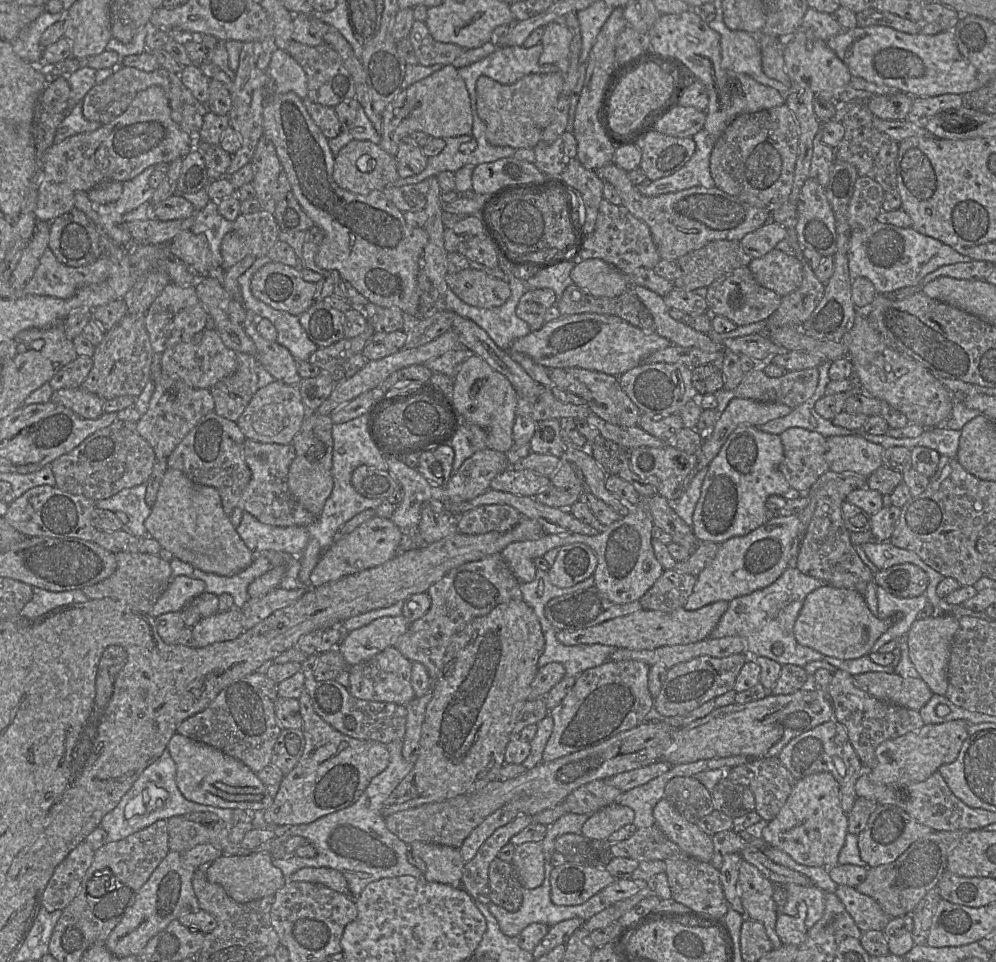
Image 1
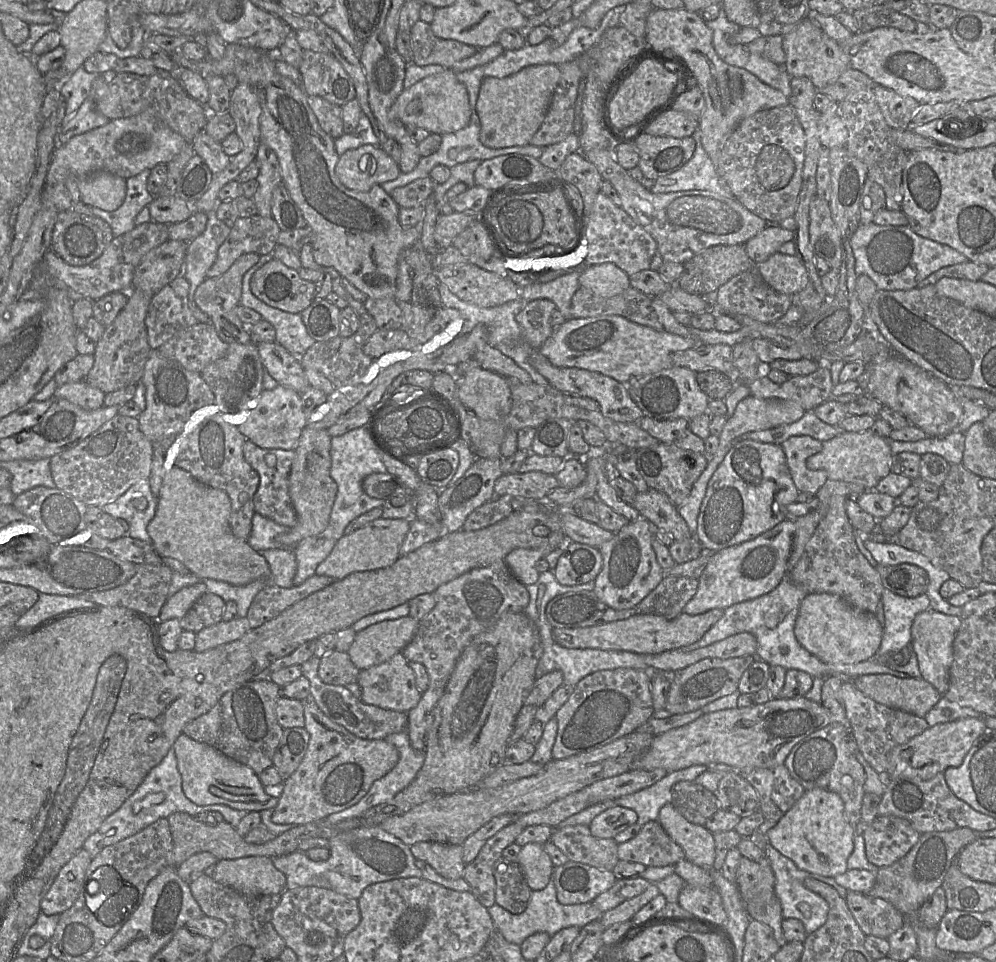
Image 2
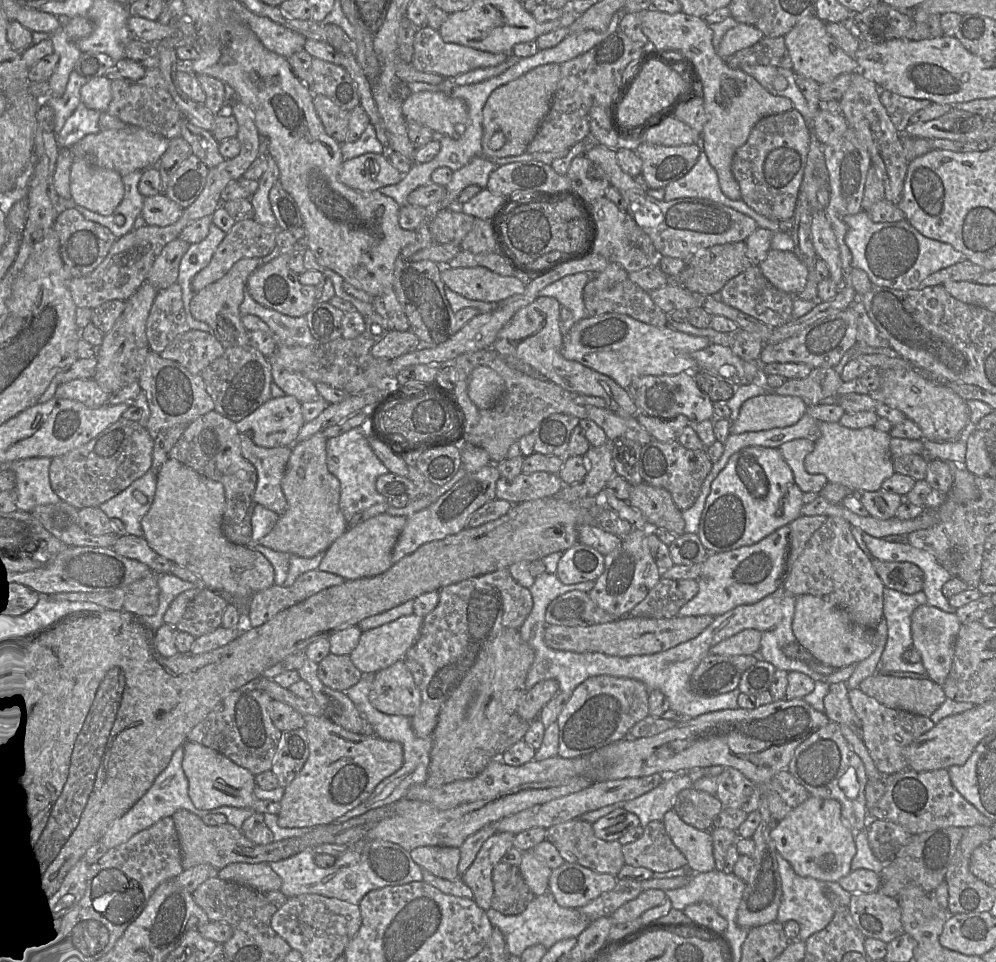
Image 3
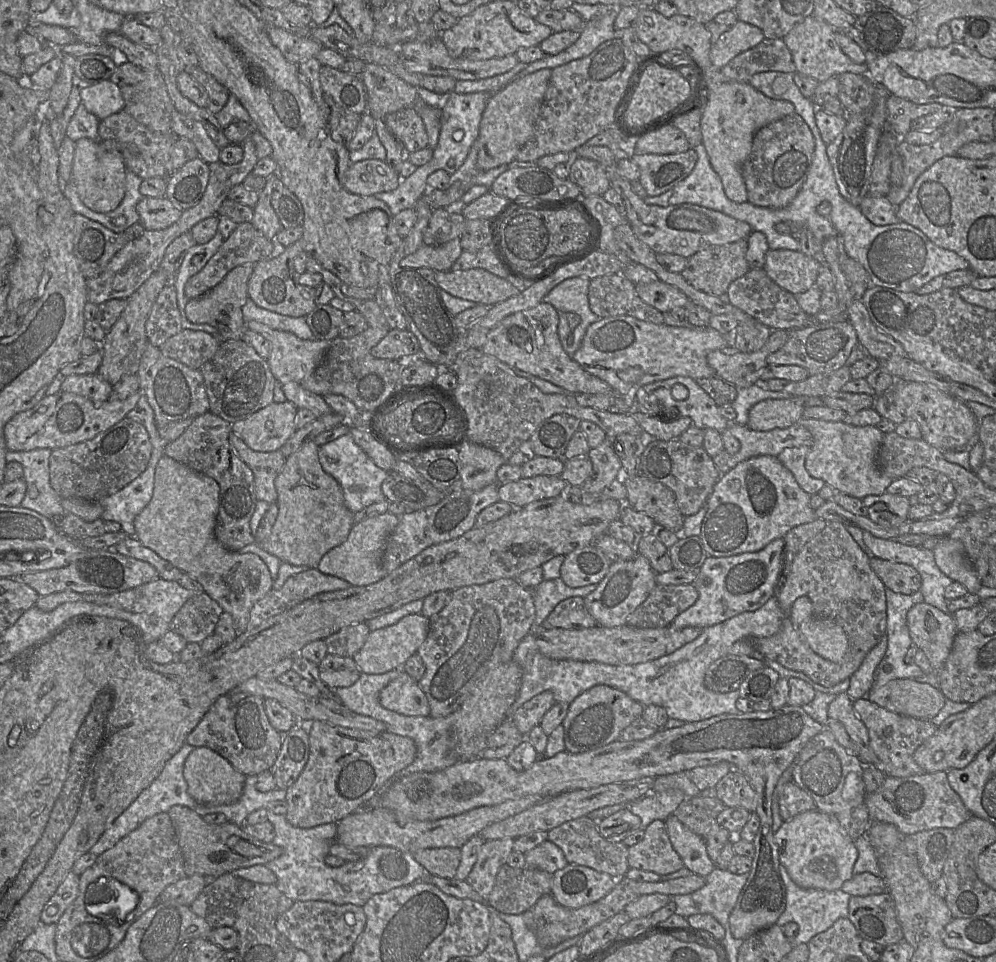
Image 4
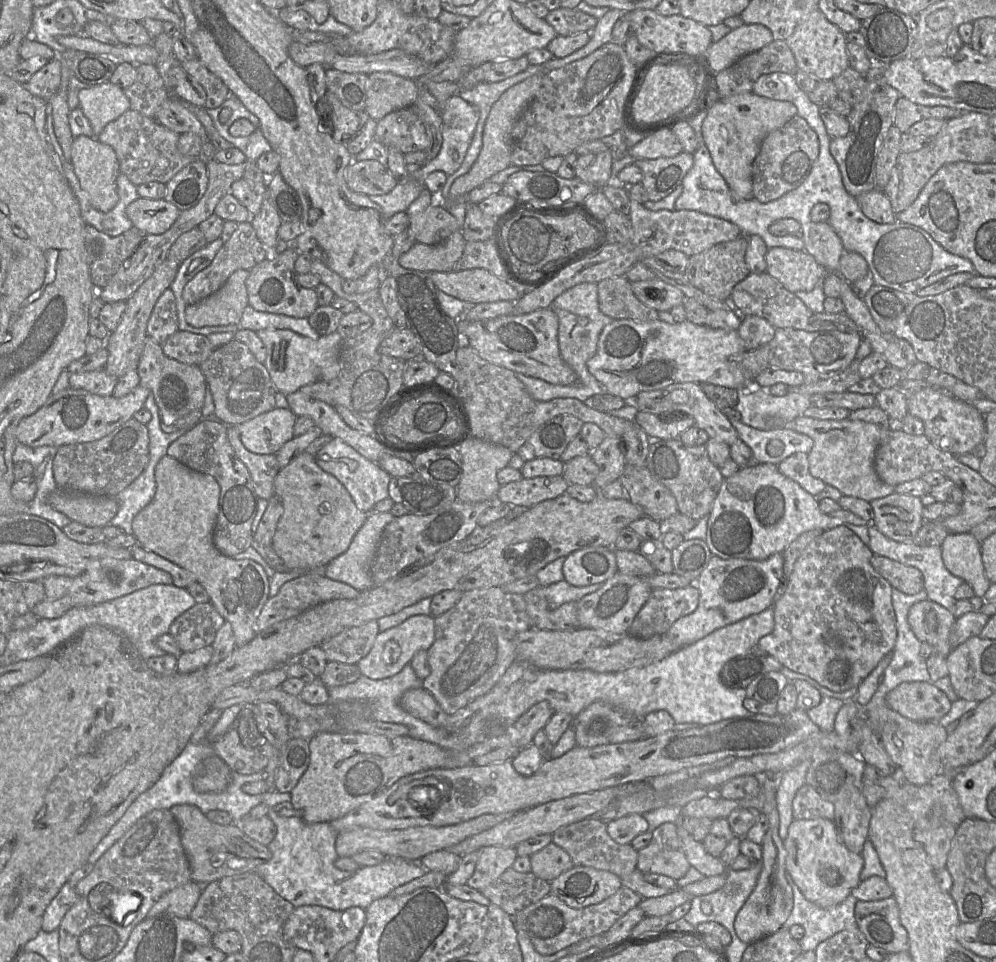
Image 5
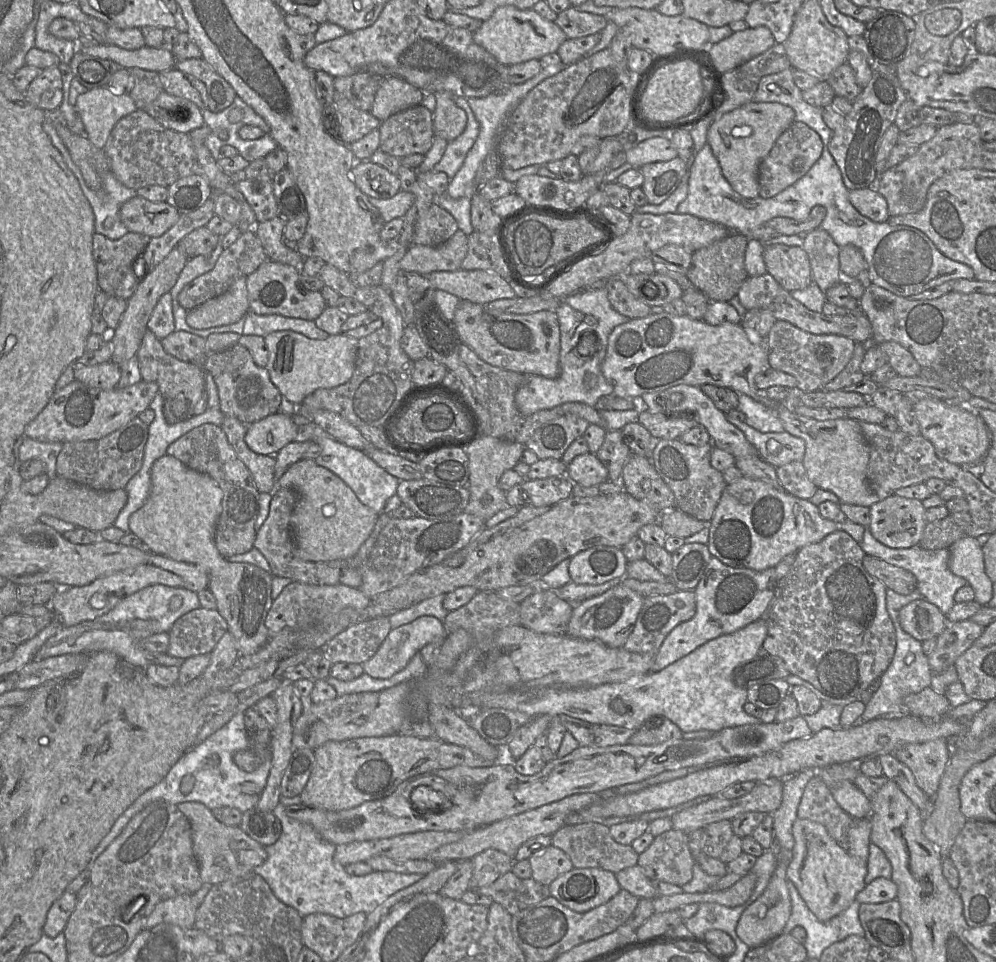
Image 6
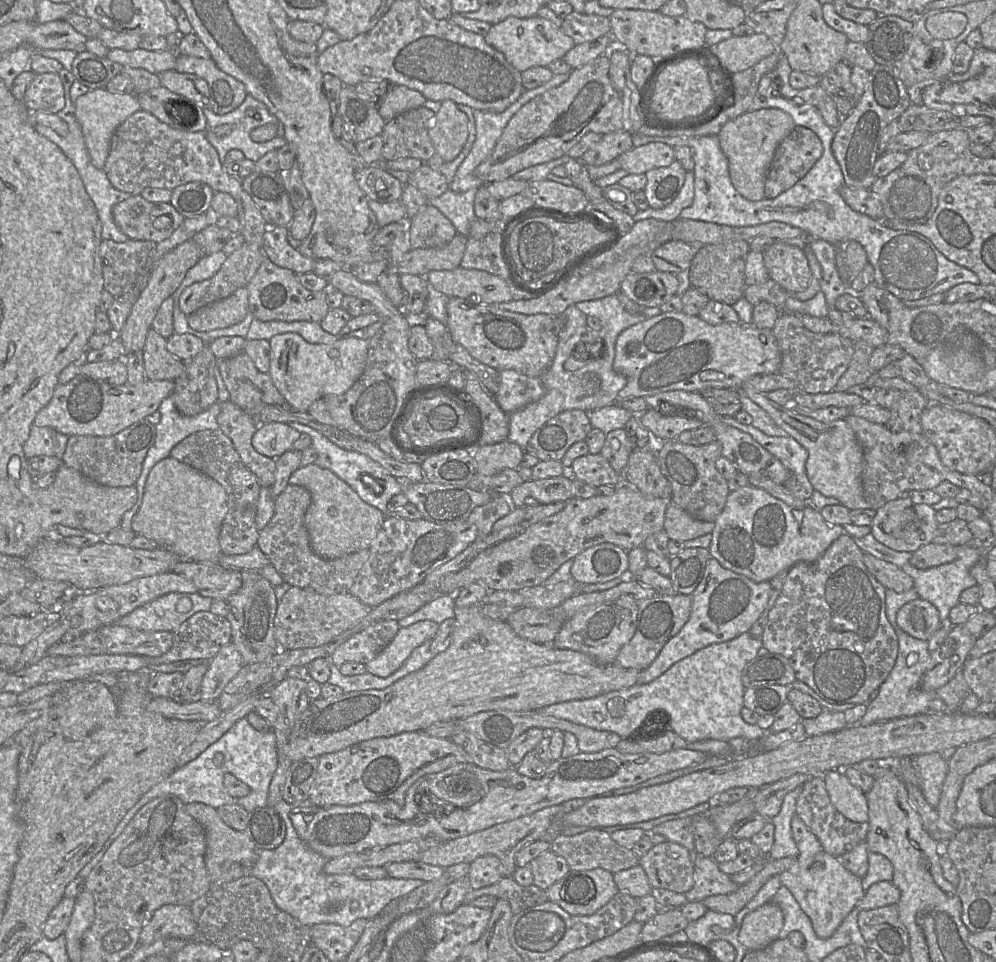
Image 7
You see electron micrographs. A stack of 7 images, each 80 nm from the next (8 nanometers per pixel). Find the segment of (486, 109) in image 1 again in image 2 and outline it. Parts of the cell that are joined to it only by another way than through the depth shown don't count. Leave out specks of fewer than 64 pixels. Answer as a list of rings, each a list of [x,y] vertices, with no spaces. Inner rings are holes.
[[[545,64],[528,66],[506,78],[484,78],[480,86],[476,104],[476,111],[481,122],[481,143],[488,148],[494,149],[525,147],[529,145],[545,119],[560,76],[559,66]]]

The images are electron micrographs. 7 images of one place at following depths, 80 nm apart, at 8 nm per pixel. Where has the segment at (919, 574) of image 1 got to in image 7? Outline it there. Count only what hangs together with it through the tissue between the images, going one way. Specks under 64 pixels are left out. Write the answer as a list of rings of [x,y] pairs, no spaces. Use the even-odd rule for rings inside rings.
[[[864,553],[863,562],[870,573],[886,588],[898,593],[907,592],[914,587],[913,579],[901,568],[875,556]]]

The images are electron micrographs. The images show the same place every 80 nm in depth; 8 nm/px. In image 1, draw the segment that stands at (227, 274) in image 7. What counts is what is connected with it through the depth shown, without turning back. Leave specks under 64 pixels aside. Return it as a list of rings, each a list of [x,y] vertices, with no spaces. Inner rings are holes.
[[[267,210],[240,214],[222,240],[222,268],[228,270],[246,256],[267,256],[279,240],[280,231],[273,214]]]

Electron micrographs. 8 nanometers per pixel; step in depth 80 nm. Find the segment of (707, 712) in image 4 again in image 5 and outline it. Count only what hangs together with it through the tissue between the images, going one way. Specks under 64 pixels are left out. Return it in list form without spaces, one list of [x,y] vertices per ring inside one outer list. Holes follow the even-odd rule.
[[[773,606],[758,614],[719,628],[694,644],[678,649],[664,659],[648,666],[619,672],[599,673],[584,670],[544,670],[515,660],[504,675],[485,694],[472,700],[457,715],[451,715],[446,731],[459,731],[477,712],[500,716],[511,725],[533,705],[547,701],[554,712],[578,715],[595,701],[603,701],[633,719],[642,719],[648,713],[665,710],[675,724],[707,725],[721,720],[752,715],[742,703],[745,689],[727,688],[720,679],[724,664],[757,647],[759,639],[774,628]]]

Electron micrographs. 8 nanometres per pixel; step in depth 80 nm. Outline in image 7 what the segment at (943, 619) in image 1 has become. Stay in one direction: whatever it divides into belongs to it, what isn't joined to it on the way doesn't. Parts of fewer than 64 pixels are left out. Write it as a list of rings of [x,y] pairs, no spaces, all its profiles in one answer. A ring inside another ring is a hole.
[[[915,599],[897,612],[898,626],[910,636],[928,640],[942,626],[937,608],[927,600]]]

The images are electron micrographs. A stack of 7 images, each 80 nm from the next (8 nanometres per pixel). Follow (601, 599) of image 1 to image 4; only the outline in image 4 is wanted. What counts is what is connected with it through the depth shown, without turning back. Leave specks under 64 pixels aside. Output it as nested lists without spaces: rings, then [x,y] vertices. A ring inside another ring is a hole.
[[[570,597],[558,603],[542,623],[542,628],[584,629],[598,625],[588,612],[584,598]]]

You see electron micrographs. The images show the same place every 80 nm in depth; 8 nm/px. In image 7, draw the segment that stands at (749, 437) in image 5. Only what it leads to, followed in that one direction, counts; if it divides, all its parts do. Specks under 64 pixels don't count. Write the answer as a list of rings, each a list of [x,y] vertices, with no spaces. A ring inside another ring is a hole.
[[[720,417],[720,420],[749,434],[755,441],[779,459],[792,474],[806,474],[808,451],[790,435],[787,437],[768,436],[752,425],[738,422],[734,417]]]

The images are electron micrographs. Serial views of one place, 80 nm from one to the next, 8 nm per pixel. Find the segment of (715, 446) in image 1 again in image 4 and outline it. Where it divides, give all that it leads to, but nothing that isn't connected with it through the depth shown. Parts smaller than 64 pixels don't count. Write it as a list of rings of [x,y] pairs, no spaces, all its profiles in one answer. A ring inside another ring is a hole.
[[[791,396],[786,399],[766,399],[749,411],[747,427],[754,431],[785,429],[803,417],[804,399],[809,396]]]

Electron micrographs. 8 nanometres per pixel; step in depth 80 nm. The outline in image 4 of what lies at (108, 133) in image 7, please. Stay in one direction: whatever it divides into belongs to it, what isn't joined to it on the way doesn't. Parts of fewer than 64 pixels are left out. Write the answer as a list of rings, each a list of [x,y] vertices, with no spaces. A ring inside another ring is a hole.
[[[110,79],[89,85],[81,90],[81,103],[100,121],[123,111],[125,102],[120,87]]]

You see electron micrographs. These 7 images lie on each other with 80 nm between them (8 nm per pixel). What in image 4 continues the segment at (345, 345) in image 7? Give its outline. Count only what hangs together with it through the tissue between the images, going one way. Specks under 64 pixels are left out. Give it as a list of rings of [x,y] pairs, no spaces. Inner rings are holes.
[[[254,320],[247,322],[246,327],[271,343],[268,364],[279,384],[300,383],[321,364],[331,345],[329,340],[303,340]]]

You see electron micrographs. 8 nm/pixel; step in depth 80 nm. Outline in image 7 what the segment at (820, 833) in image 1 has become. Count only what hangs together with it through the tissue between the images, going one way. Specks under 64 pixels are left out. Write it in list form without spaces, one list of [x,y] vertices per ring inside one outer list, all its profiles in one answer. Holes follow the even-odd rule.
[[[795,815],[791,823],[793,838],[799,849],[797,863],[780,874],[780,881],[794,895],[801,909],[810,918],[819,938],[831,937],[847,915],[864,897],[862,879],[849,872],[839,858],[824,851],[817,837]]]

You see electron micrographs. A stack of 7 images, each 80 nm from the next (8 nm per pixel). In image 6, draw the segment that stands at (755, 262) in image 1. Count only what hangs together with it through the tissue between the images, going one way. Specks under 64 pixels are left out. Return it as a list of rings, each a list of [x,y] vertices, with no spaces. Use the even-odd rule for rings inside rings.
[[[767,245],[763,258],[767,273],[788,292],[803,290],[813,282],[809,257],[800,247]]]

